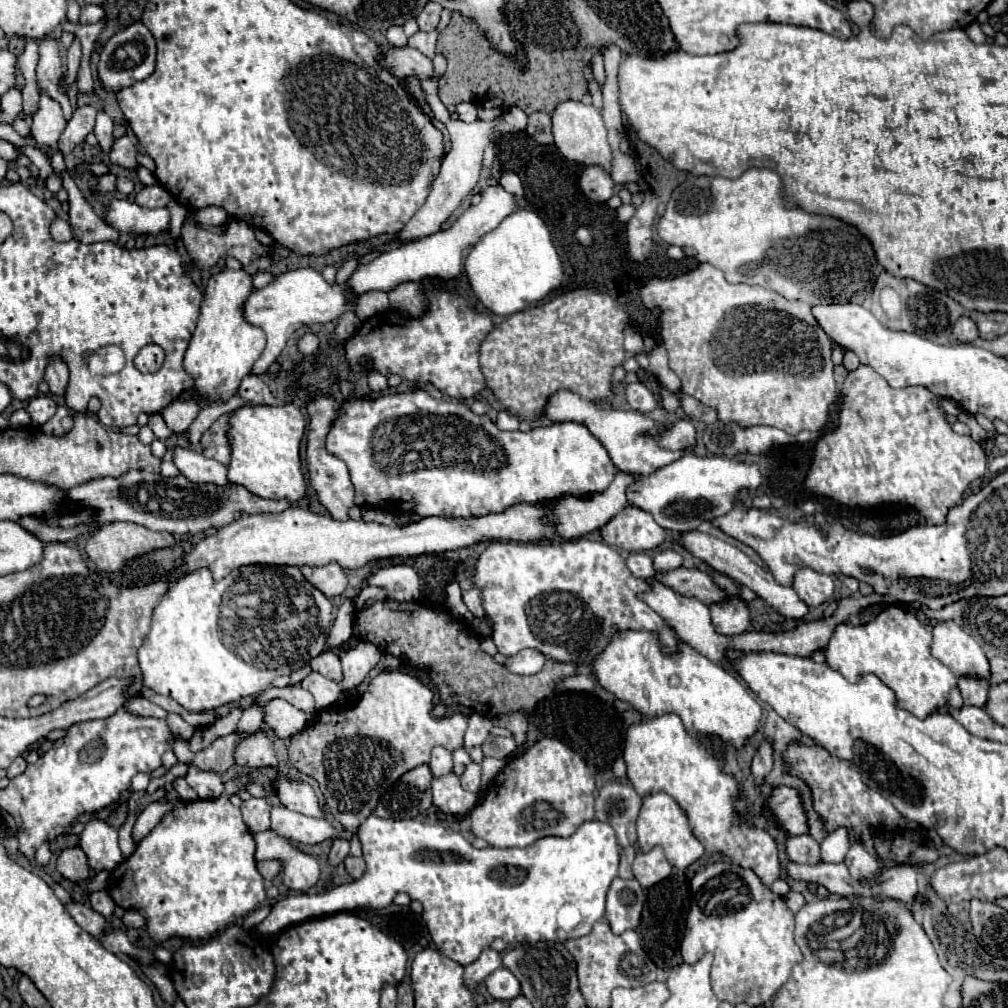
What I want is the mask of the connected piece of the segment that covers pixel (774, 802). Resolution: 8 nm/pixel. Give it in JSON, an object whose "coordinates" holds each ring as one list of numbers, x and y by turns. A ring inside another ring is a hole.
{"coordinates":[[780,786,768,796,768,808,778,818,778,824,792,836,806,834,810,830,800,790,790,786]]}

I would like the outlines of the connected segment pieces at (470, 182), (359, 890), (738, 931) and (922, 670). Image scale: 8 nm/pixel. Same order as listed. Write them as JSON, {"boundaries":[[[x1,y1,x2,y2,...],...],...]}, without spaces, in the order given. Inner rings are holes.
{"boundaries":[[[436,54,432,60,434,60,436,76,430,78,430,80,422,80,422,90,426,92,426,100,428,100,428,104,434,112,434,118,444,122,444,126,448,128,452,148,450,148,450,152,446,154,446,158,442,162,442,170,440,170,438,178,432,182,432,190,430,190,430,196,428,196,426,204,408,220,408,224,400,232,396,232,398,242,414,242,414,240,426,238,430,234,436,234,442,228,442,224,450,218,450,214,460,206,462,198,468,196,472,192,472,188,476,186,478,172,480,172,480,166,482,166,482,152,488,146,488,142,494,138,494,122,476,120,472,124,466,124,462,120,454,120,452,116,446,118,446,106,440,102,438,88,436,88,436,78,440,78,446,70,446,58,442,54]],[[378,816,366,818,354,832,362,844,362,858,366,862,366,874,350,884,334,886,316,894,292,894,278,900,270,914,254,926,262,938,268,938,286,926,336,914,354,908,386,908,392,904,394,894,406,892,412,900,422,902,422,918,428,926,432,942,442,954,454,958,466,966,478,958,478,954,490,946,494,938,502,938,508,944,528,942,564,942,570,938,586,936,594,922,604,918,606,892,612,880,618,876,620,846,614,830,604,822,584,822,572,836,558,838,546,836,526,848,474,848,460,832,448,832,440,824,424,824,420,820,386,820]],[[732,862,708,864,704,870,696,872,690,890,692,906,688,912,686,932,680,948,684,962,694,964,704,954,712,954,714,960,710,978,718,1000,726,1000,734,1006,740,1002,746,1002,750,1006,766,1004,790,978,792,966,802,960,802,954,794,942,794,914,788,910,784,898,774,894,768,886,764,886,752,870]],[[888,606,866,626,840,624,828,642,826,660,832,670,838,670,850,682,856,682,864,674,876,674,898,694,902,708,924,720,946,706,950,690,958,680,932,656,932,629,902,606]]]}

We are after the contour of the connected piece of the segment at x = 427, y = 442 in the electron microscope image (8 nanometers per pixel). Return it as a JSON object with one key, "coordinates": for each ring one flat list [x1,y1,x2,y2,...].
{"coordinates":[[424,390,388,394,376,400,350,398,344,414,326,436,326,450,344,460,356,488,356,504,372,504,396,514,408,510,420,516,484,516,520,502,540,502,562,494,594,494,606,490,616,474,606,448,578,422,540,426,530,432,504,432,488,416,474,414,460,400,436,400]]}

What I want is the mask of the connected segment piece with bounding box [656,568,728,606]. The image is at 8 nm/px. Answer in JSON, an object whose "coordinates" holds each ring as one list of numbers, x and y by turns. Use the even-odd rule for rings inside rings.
{"coordinates":[[678,568,678,570,670,570,670,574,656,574,656,578,662,584,678,590,680,594,690,594,698,598,706,606,724,602,728,598,728,594,712,580,712,576,700,570]]}

